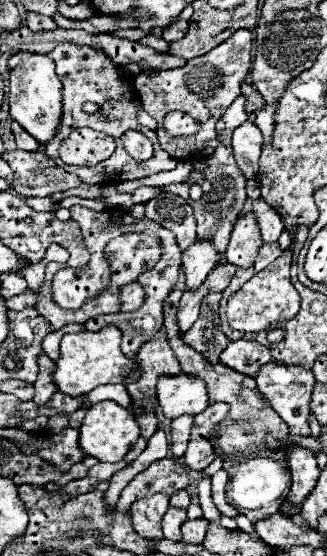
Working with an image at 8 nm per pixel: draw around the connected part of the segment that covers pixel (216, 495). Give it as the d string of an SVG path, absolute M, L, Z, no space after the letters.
M220 469L214 477L212 477L212 499L214 499L214 505L218 507L218 511L224 515L224 517L236 517L240 515L234 507L228 505L228 501L224 499L224 487L228 483L228 475L224 469Z

